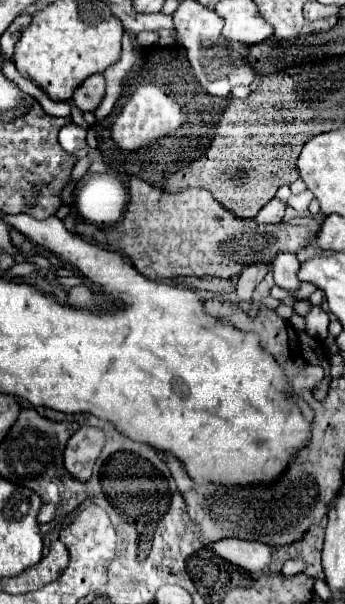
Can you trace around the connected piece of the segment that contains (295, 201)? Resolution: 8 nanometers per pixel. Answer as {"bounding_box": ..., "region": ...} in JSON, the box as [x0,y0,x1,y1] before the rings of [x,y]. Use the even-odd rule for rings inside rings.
{"bounding_box":[290,190,314,212],"region":[[[304,190],[302,194],[298,194],[298,196],[292,196],[290,198],[290,206],[294,208],[294,210],[298,210],[298,212],[304,212],[306,208],[308,208],[308,204],[310,204],[310,200],[314,198],[314,194],[310,192],[310,190]]]}

